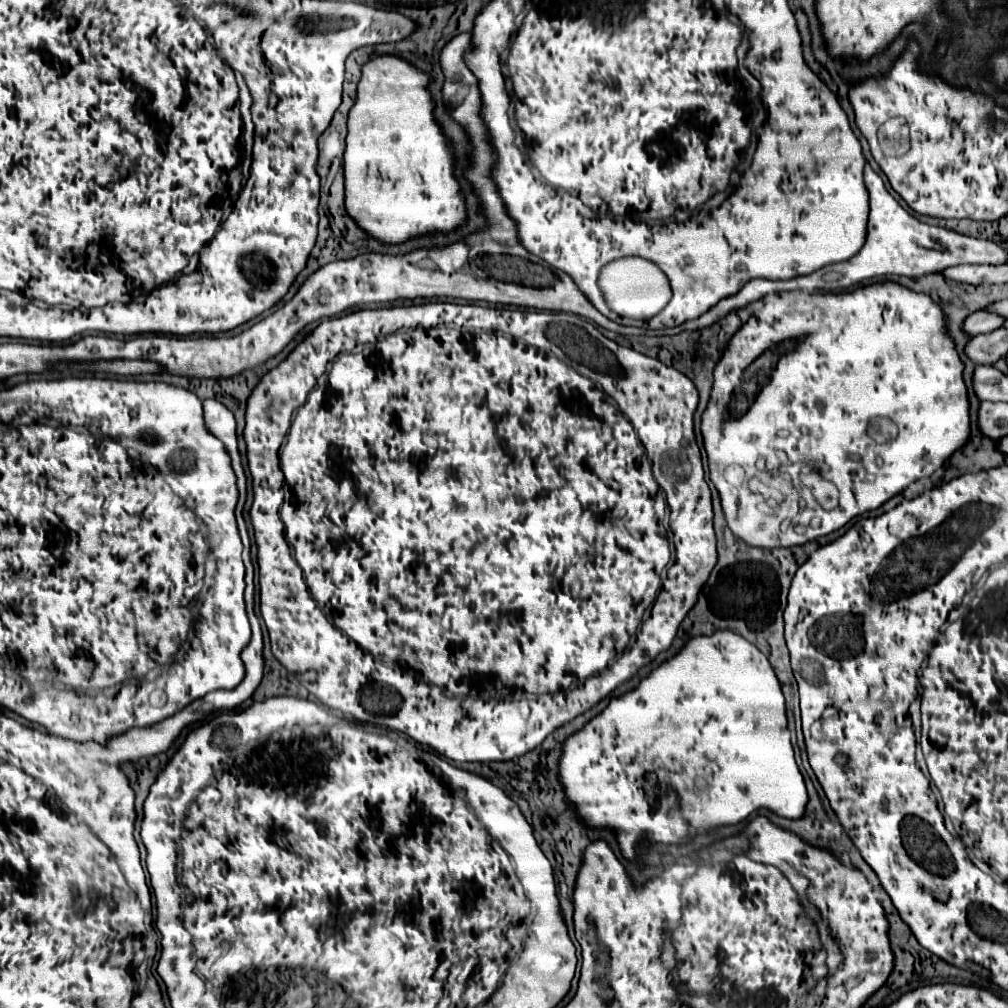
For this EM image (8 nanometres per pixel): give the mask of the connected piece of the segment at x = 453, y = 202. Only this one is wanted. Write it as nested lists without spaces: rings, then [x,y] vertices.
[[[395,55],[375,57],[373,61],[369,61],[363,67],[357,103],[349,113],[349,135],[347,135],[347,147],[345,147],[345,157],[343,157],[345,159],[345,165],[343,165],[345,167],[345,207],[347,207],[347,213],[357,221],[357,225],[361,229],[365,229],[369,235],[373,235],[375,239],[379,239],[383,243],[401,243],[401,241],[407,241],[409,237],[415,237],[415,235],[427,235],[429,231],[453,231],[455,227],[463,225],[463,221],[465,221],[465,207],[463,207],[463,197],[459,195],[459,185],[457,185],[457,178],[454,175],[453,161],[449,163],[451,155],[447,151],[441,129],[439,129],[437,121],[433,119],[433,101],[427,91],[427,85],[429,85],[429,75],[415,69],[405,59],[399,59]]]

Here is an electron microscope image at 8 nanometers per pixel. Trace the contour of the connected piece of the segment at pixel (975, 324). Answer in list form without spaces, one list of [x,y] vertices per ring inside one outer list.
[[[981,309],[981,311],[977,311],[977,313],[973,313],[973,315],[969,315],[969,317],[967,317],[967,321],[965,321],[963,329],[965,329],[969,335],[979,335],[979,333],[995,331],[995,329],[1003,327],[1003,323],[1005,323],[1003,315]]]

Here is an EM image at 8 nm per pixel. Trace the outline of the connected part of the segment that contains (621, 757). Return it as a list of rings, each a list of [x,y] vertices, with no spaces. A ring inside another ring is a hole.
[[[723,629],[719,633],[713,635],[699,635],[699,637],[691,637],[685,647],[671,659],[663,661],[657,669],[653,669],[645,679],[639,681],[637,687],[633,687],[629,693],[615,697],[609,701],[609,705],[601,711],[601,715],[595,715],[589,723],[585,723],[579,731],[571,733],[563,743],[561,743],[561,755],[559,755],[559,781],[565,789],[565,803],[575,811],[575,815],[583,821],[585,829],[611,829],[617,837],[619,847],[622,854],[627,859],[634,860],[637,857],[637,847],[641,845],[645,839],[649,843],[671,844],[674,832],[669,832],[668,819],[663,813],[656,811],[649,813],[647,807],[653,806],[653,800],[646,792],[643,786],[643,778],[653,778],[662,791],[665,782],[670,780],[675,786],[680,797],[680,810],[683,817],[687,817],[691,821],[691,825],[697,828],[715,828],[723,825],[737,825],[741,821],[747,819],[747,815],[759,811],[759,809],[769,809],[771,813],[775,813],[777,817],[783,819],[801,819],[807,813],[807,803],[809,803],[809,795],[807,795],[807,787],[803,781],[803,775],[795,763],[795,753],[789,741],[789,729],[787,729],[787,717],[785,717],[785,699],[781,693],[781,685],[775,677],[775,671],[769,663],[769,659],[755,649],[755,645],[751,645],[745,637],[739,637],[739,633],[731,633],[729,629]],[[727,737],[747,737],[747,743],[727,743]]]

